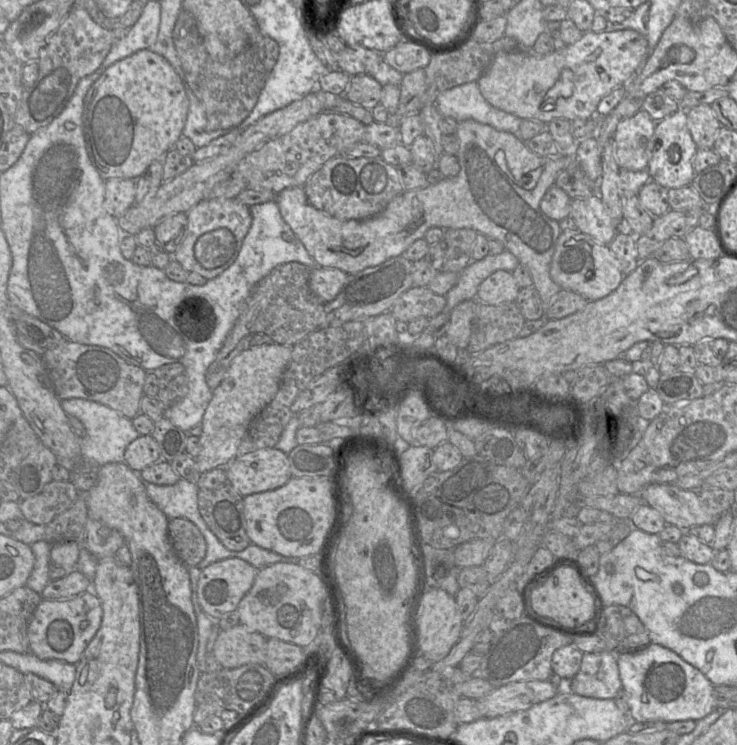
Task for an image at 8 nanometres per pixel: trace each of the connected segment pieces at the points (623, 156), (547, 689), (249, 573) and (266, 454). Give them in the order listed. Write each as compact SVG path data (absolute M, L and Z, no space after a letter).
M642 109L618 124L614 134L615 157L621 169L648 168L655 126L656 122Z
M550 680L519 681L495 687L478 700L482 716L493 718L511 712L527 710L535 704L553 698L558 688Z
M237 557L208 565L201 570L197 584L201 608L217 619L235 611L251 589L257 571L253 565Z
M275 447L235 457L225 468L227 481L242 496L277 489L293 477L288 454Z

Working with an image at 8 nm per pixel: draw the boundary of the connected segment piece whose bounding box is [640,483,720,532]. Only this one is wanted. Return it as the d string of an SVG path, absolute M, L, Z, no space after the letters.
M674 483L651 484L642 490L640 496L646 504L662 516L666 524L677 526L684 532L707 524L715 526L720 517L717 511L701 501L697 491L682 489Z

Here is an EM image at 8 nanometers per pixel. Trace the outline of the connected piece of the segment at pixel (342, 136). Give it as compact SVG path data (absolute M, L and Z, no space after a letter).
M321 112L248 154L239 162L231 177L242 177L248 189L271 190L276 194L286 188L304 186L325 162L361 142L365 128L366 125L351 116Z

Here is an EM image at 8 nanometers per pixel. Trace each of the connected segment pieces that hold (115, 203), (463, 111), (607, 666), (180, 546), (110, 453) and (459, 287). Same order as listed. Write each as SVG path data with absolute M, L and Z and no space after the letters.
M108 179L105 183L105 208L115 218L135 204L136 182L133 179Z
M475 81L443 91L438 95L435 105L443 117L452 117L458 122L472 119L517 136L523 120L492 106L483 97Z
M609 650L584 653L578 673L567 680L566 687L580 696L615 699L622 688L617 655Z
M186 518L169 519L171 546L188 567L197 566L206 555L206 541L199 528Z
M70 398L61 400L61 406L67 415L78 418L86 430L86 435L80 440L80 462L78 465L72 465L72 473L83 469L98 469L108 463L124 462L127 446L140 436L133 426L132 419L101 403L81 398Z
M508 250L499 254L488 254L483 259L471 262L460 272L459 279L446 296L446 306L442 312L450 313L459 303L477 299L480 284L497 270L513 272L518 259Z

